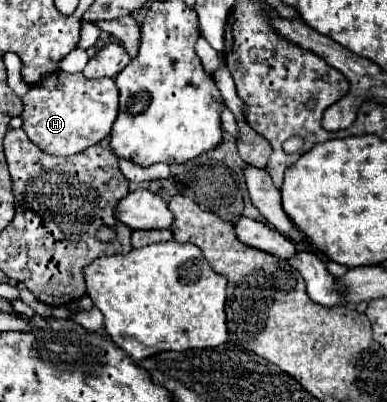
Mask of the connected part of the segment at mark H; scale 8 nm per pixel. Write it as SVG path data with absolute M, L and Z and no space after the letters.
M53 72L45 76L37 86L33 86L21 100L21 128L25 130L29 140L37 144L37 148L51 156L73 156L105 140L111 132L119 108L117 86L113 78L89 80L81 72Z

